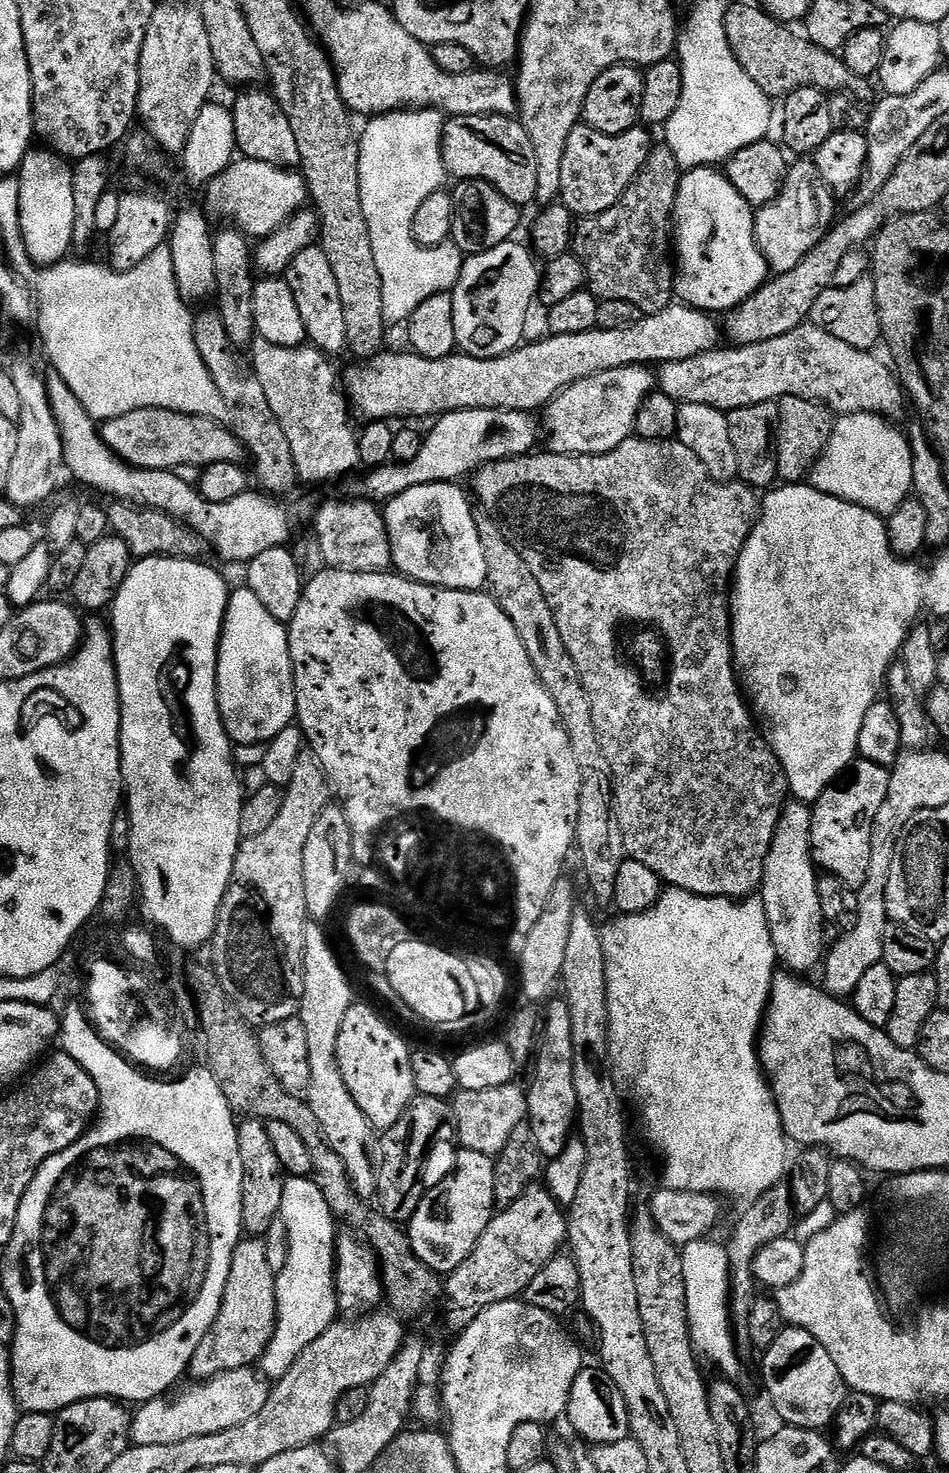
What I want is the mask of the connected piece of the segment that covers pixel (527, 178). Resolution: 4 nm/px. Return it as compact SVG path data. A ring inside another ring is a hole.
M454 116L445 119L444 136L440 139L444 170L457 181L485 180L510 202L527 206L536 200L538 166L530 134L512 116Z

